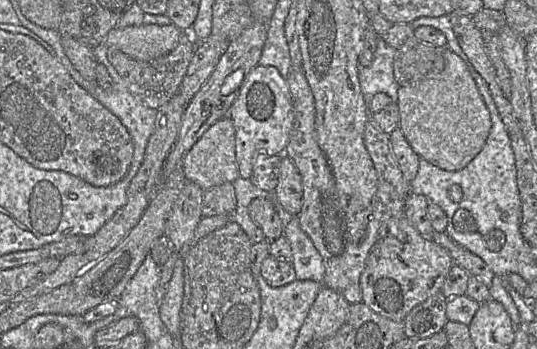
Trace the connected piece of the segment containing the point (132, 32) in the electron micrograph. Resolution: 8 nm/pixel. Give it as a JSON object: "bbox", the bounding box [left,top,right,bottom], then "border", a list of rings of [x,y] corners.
{"bbox":[103,25,181,61],"border":[[[140,25],[113,28],[103,43],[138,61],[150,61],[172,51],[178,44],[181,30],[175,25]]]}

